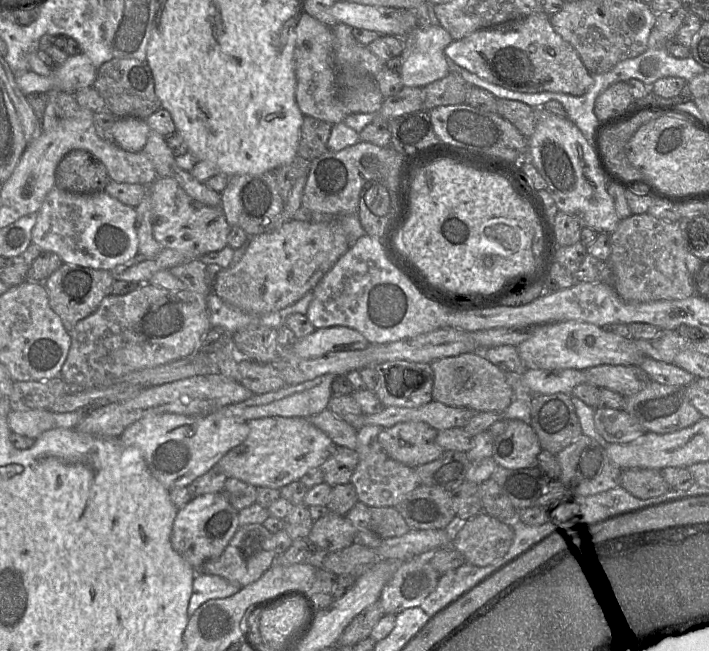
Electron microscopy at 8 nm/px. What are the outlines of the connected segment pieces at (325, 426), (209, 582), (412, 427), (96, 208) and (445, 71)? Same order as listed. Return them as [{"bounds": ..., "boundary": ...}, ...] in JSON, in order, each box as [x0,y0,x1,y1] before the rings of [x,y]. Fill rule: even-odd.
[{"bounds":[308,409,357,450],"boundary":[[[325,409],[308,419],[314,426],[325,432],[335,446],[344,446],[356,450],[357,430],[330,410]]]},{"bounds":[187,572,242,617],"boundary":[[[197,572],[187,608],[188,617],[193,615],[198,607],[206,601],[227,598],[236,594],[241,588],[242,586],[239,584],[231,583],[220,576]]]},{"bounds":[378,421,443,468],"boundary":[[[408,421],[383,428],[378,442],[389,457],[416,468],[436,460],[443,453],[436,442],[438,432],[426,422]]]},{"bounds":[31,187,138,271],"boundary":[[[53,187],[38,210],[31,243],[42,252],[53,252],[63,264],[111,271],[138,254],[136,210],[105,191],[77,195]]]},{"bounds":[400,24,453,88],"boundary":[[[430,24],[416,27],[403,39],[403,65],[400,72],[402,85],[405,87],[424,88],[449,74],[449,64],[444,54],[445,48],[453,42],[452,36],[440,25]]]}]

